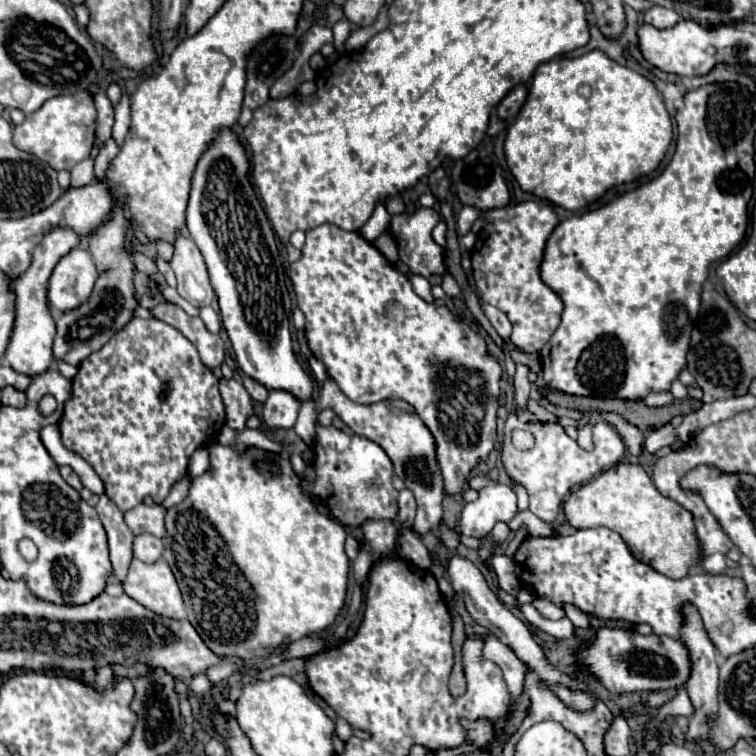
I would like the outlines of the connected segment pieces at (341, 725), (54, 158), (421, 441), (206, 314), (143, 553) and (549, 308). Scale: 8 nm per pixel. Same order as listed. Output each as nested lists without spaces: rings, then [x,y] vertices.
[[[336,716],[338,718],[338,726],[336,726],[336,734],[338,734],[338,738],[342,740],[342,742],[348,742],[352,736],[354,736],[354,728],[342,718],[342,716]]]
[[[88,92],[76,96],[56,96],[44,102],[44,106],[26,116],[26,120],[14,126],[14,146],[22,152],[34,154],[48,162],[54,170],[72,170],[74,164],[86,160],[94,146],[96,108]]]
[[[328,378],[324,382],[324,388],[322,388],[320,398],[316,402],[302,403],[295,423],[295,432],[308,446],[314,445],[315,421],[318,412],[322,408],[332,408],[342,418],[342,422],[346,426],[350,426],[358,436],[366,436],[372,442],[376,442],[378,446],[382,446],[394,464],[394,474],[400,476],[404,480],[406,488],[410,488],[416,496],[418,514],[416,514],[412,528],[420,536],[424,536],[424,534],[436,530],[440,520],[442,520],[444,482],[442,482],[442,472],[440,472],[438,462],[436,462],[436,444],[434,444],[430,430],[424,426],[424,422],[420,420],[420,416],[412,408],[408,408],[408,412],[402,412],[400,410],[402,404],[404,402],[396,402],[396,406],[392,406],[392,402],[376,402],[372,406],[356,404],[350,398],[346,398],[346,394],[342,394],[342,390],[338,388],[338,384],[332,378]]]
[[[210,306],[200,308],[200,318],[202,318],[204,326],[206,326],[212,334],[216,334],[216,332],[220,330],[220,318],[218,318],[218,314],[216,314]]]
[[[140,534],[134,540],[134,556],[146,564],[154,564],[162,558],[164,544],[160,538],[154,538],[152,534]]]
[[[520,202],[498,210],[488,210],[486,226],[472,248],[472,272],[484,302],[500,308],[512,322],[510,342],[522,352],[540,352],[558,328],[562,300],[540,278],[540,262],[546,238],[552,234],[558,218],[552,208],[540,202]]]

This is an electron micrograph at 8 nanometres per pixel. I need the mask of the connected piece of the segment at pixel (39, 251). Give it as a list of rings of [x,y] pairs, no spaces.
[[[62,226],[50,230],[50,234],[46,234],[46,238],[42,238],[42,242],[36,246],[32,266],[26,270],[26,274],[22,274],[22,276],[18,276],[18,280],[14,280],[16,322],[14,322],[12,340],[8,344],[4,360],[20,374],[26,374],[26,376],[44,374],[54,362],[52,342],[56,336],[56,326],[54,326],[54,320],[52,320],[52,314],[50,314],[48,302],[46,302],[48,278],[50,278],[54,266],[58,264],[58,260],[62,256],[66,256],[78,244],[80,244],[80,238],[78,238],[78,234],[74,234],[74,230],[66,230]]]

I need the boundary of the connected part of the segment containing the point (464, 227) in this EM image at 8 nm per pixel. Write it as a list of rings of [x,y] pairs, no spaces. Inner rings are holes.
[[[464,206],[458,216],[458,236],[464,236],[472,228],[474,220],[480,218],[480,214],[482,214],[482,210],[478,210],[474,206]]]

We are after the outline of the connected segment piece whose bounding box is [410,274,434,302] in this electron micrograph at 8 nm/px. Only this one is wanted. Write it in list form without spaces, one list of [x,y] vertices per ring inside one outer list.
[[[410,274],[410,282],[412,282],[412,286],[414,286],[414,292],[416,292],[420,298],[424,298],[426,302],[434,302],[434,298],[432,298],[432,294],[430,294],[430,284],[428,284],[426,278],[422,278],[422,276],[418,276],[418,274]]]

